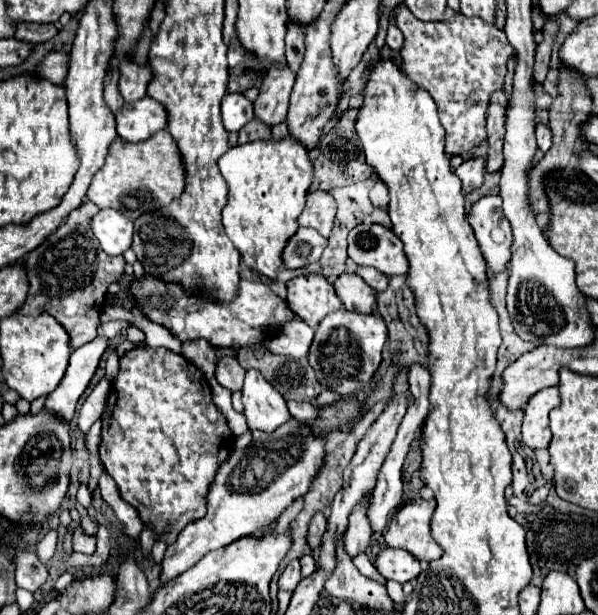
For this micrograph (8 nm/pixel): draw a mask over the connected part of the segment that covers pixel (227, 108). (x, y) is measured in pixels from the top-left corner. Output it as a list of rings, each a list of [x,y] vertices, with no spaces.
[[[226,93],[222,99],[222,119],[226,131],[240,131],[254,117],[254,105],[240,93]]]

